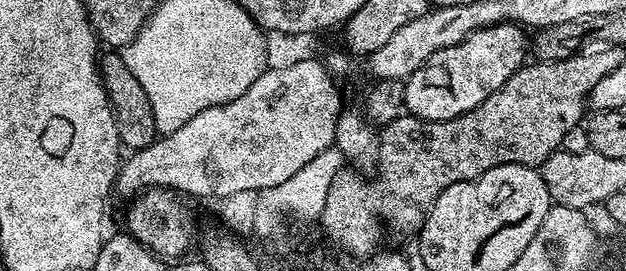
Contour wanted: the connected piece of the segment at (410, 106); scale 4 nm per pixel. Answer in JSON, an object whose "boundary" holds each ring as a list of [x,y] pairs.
{"boundary":[[[497,24],[476,30],[464,42],[456,46],[448,46],[444,50],[436,50],[420,70],[416,70],[406,81],[404,90],[404,108],[409,115],[418,116],[421,120],[447,120],[456,118],[484,102],[488,94],[496,94],[516,70],[527,63],[528,36],[520,24]]]}

